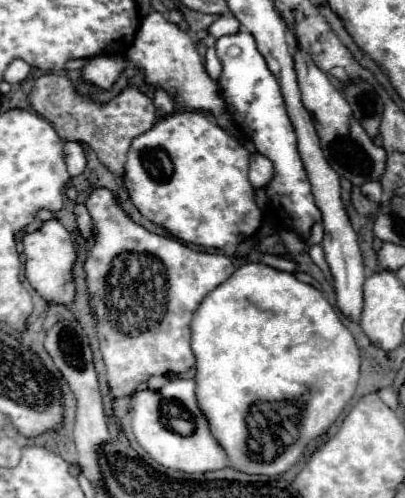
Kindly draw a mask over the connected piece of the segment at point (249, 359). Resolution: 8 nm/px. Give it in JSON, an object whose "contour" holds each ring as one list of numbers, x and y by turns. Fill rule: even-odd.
{"contour":[[265,263,241,265,225,283,203,299,191,321,191,349,197,359,195,393,199,407,205,413,213,435,227,451,229,465,243,473,279,475,291,469,303,455,307,443,323,435,335,423,359,383,359,349,323,293,313,285,299,281,293,273,279,271],[285,399,297,399,297,403,303,405,299,437,289,447,279,447,279,453,273,459,259,457,249,445,249,429,245,421,249,407,257,401]]}

